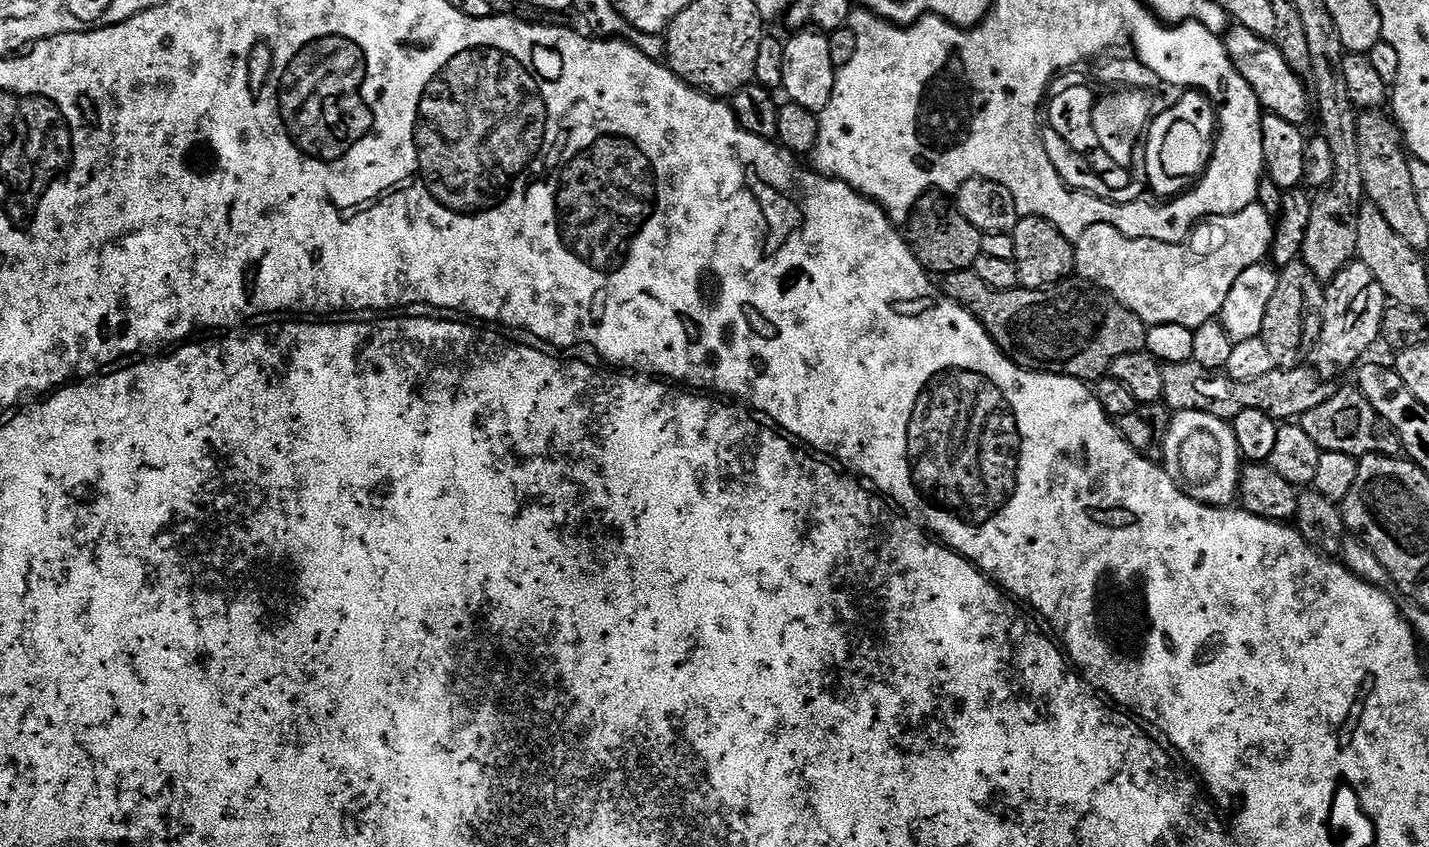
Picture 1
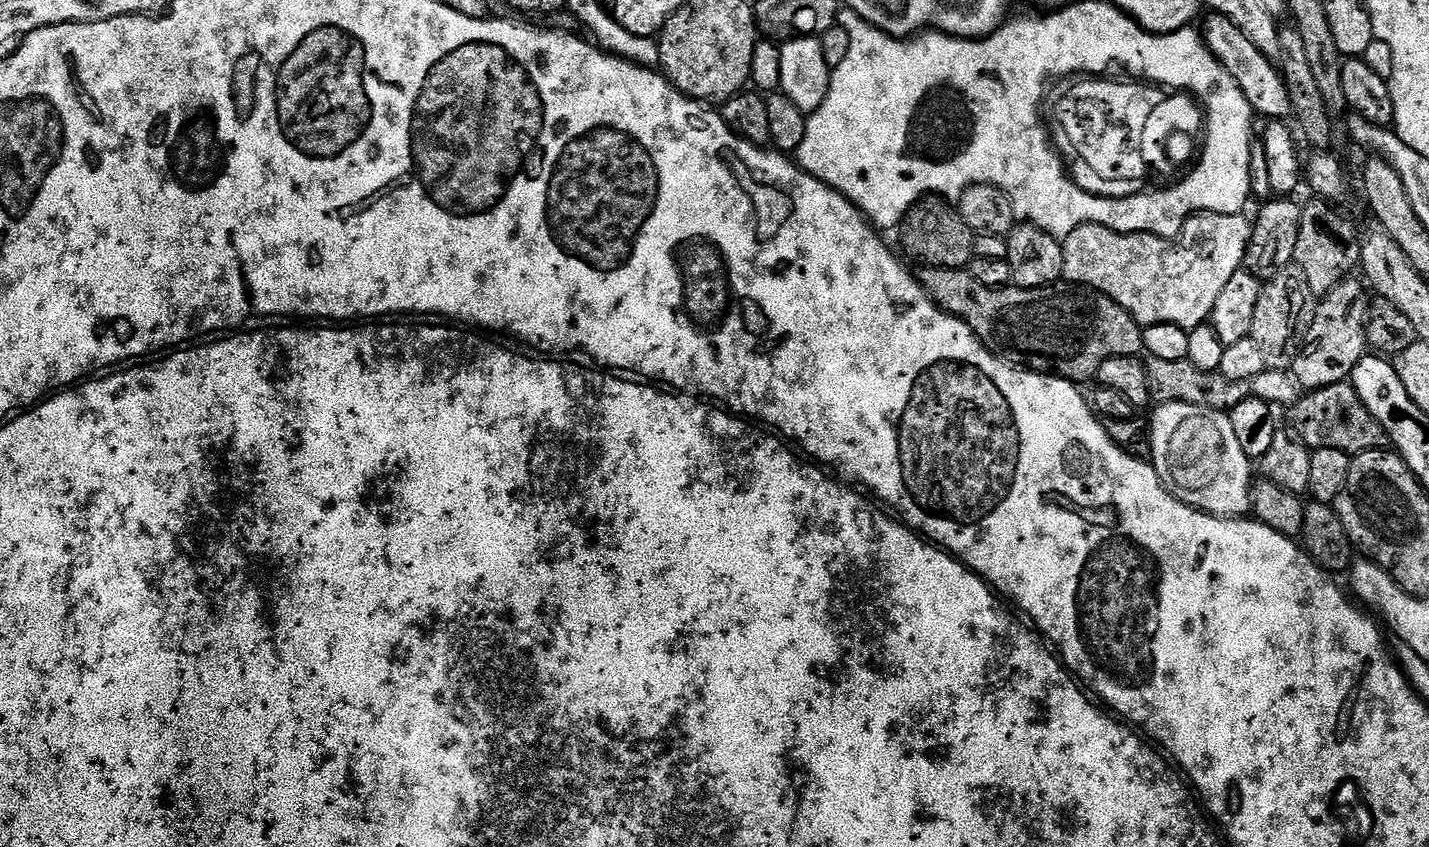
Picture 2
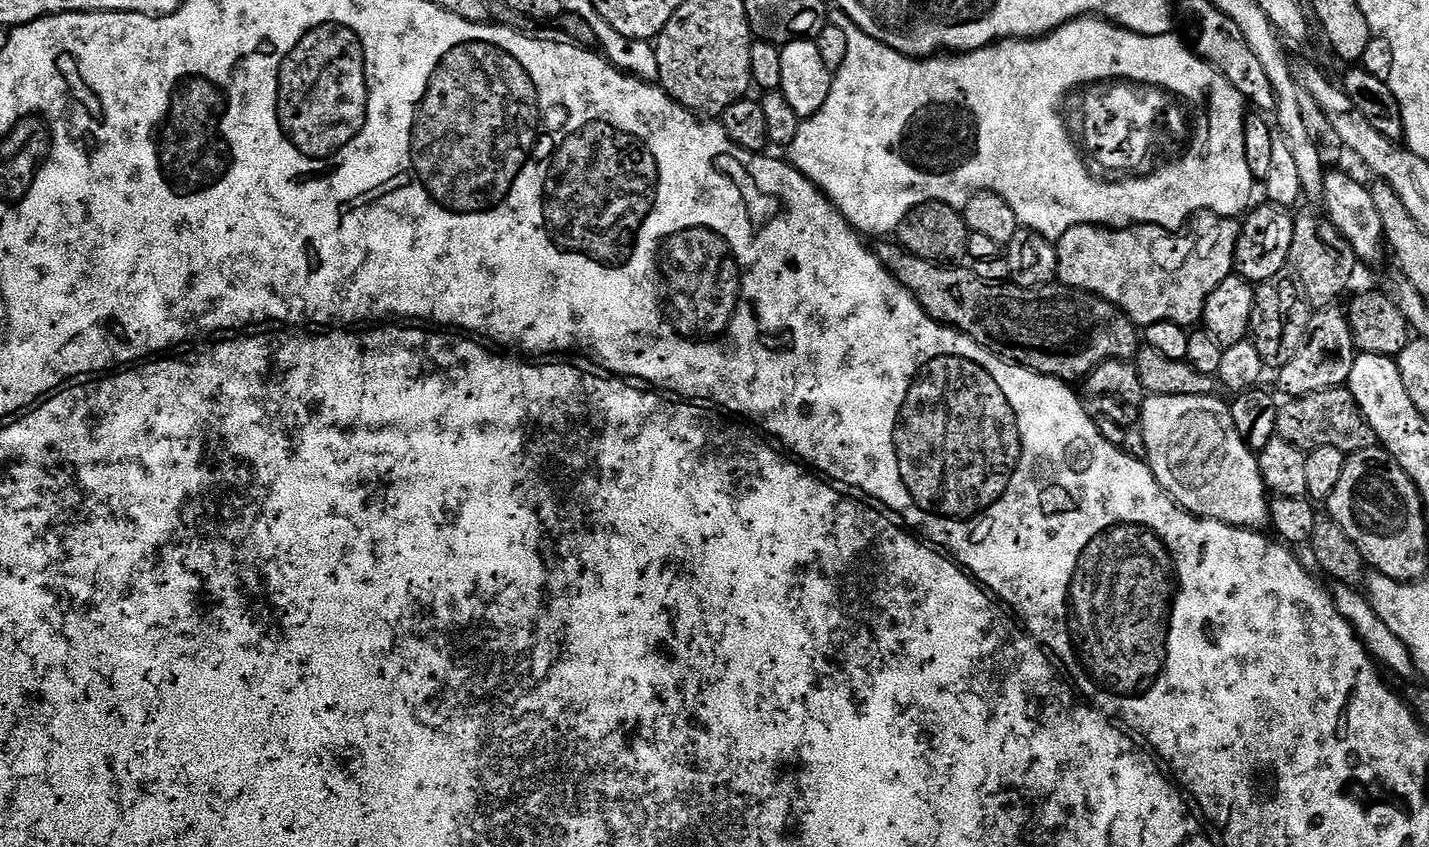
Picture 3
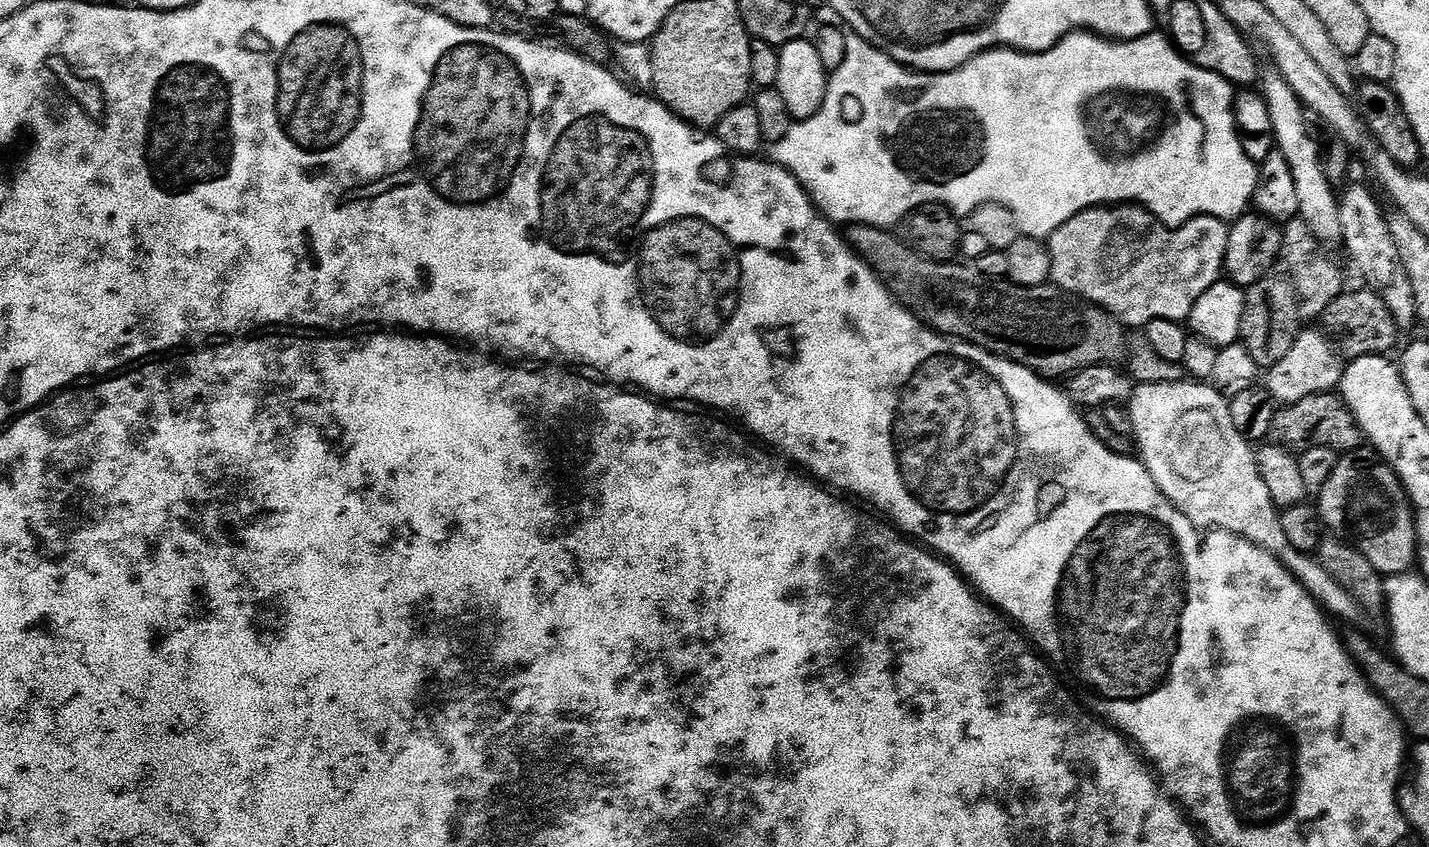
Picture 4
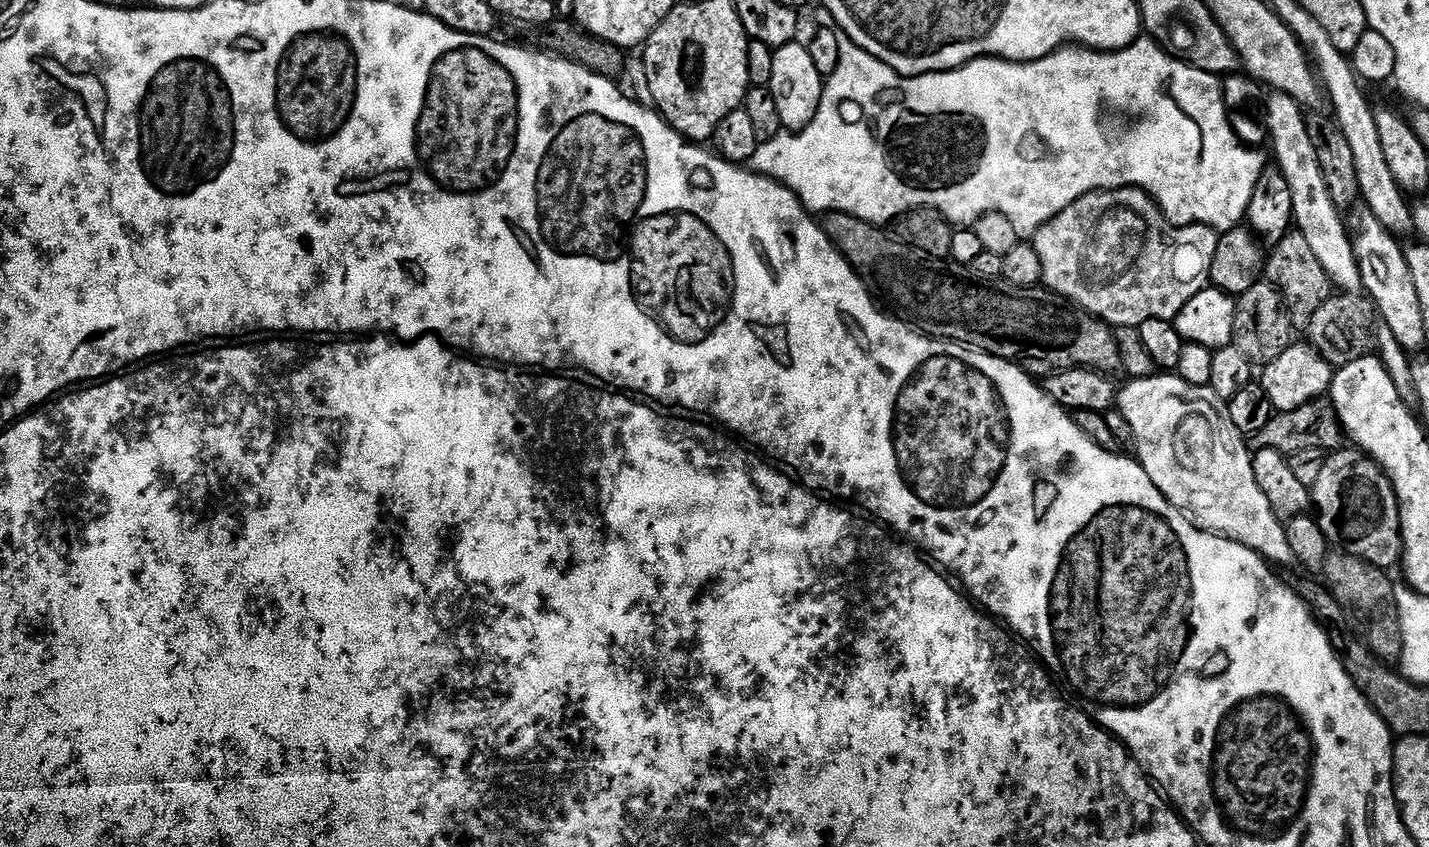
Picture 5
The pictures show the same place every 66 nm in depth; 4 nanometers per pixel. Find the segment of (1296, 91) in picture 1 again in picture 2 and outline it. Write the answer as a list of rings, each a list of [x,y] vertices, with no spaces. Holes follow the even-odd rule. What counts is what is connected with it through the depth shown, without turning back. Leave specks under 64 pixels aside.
[[[1208,14],[1203,17],[1203,24],[1204,45],[1212,51],[1216,61],[1227,70],[1230,78],[1238,82],[1242,94],[1246,94],[1246,102],[1250,102],[1253,113],[1268,120],[1287,121],[1292,116],[1292,103],[1279,67],[1268,60],[1266,54],[1262,54],[1262,50],[1258,50],[1258,46],[1254,46],[1254,42],[1250,42],[1250,38],[1246,38],[1246,34],[1242,34],[1242,30],[1234,26],[1234,22],[1230,22],[1230,18]]]

